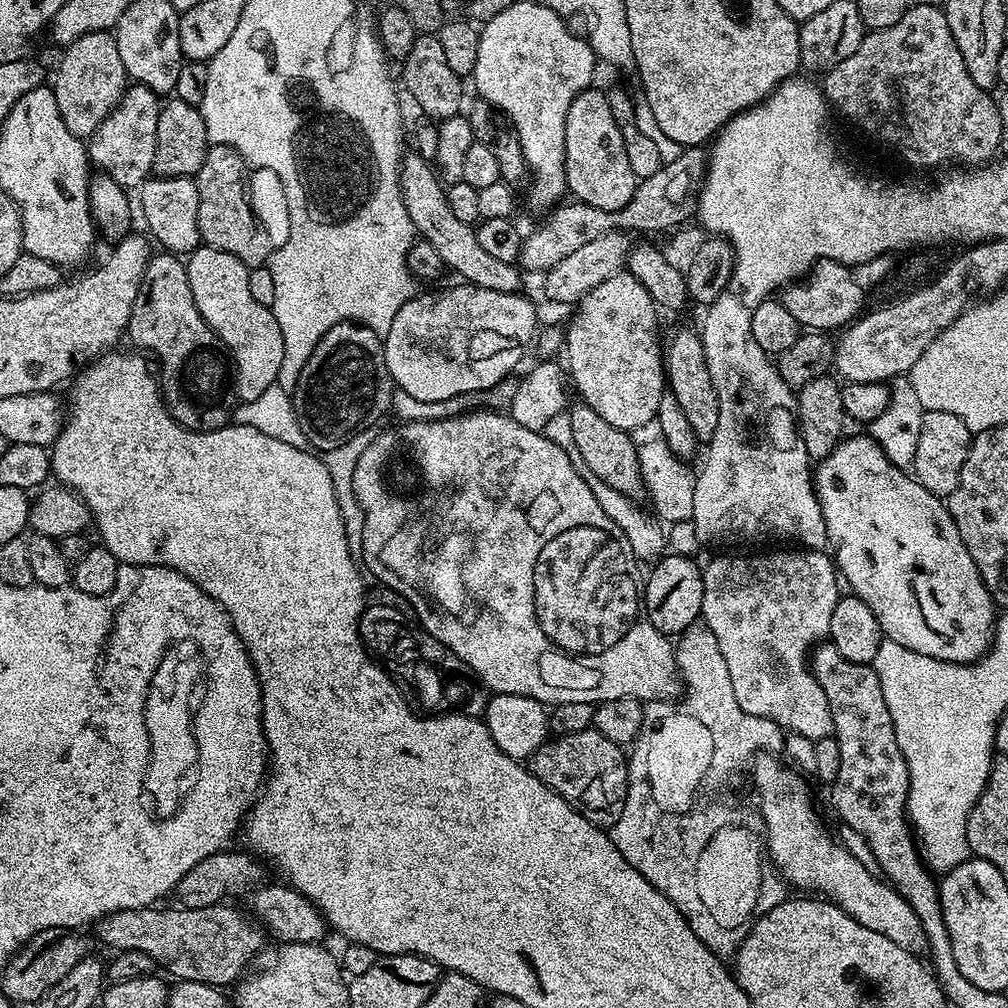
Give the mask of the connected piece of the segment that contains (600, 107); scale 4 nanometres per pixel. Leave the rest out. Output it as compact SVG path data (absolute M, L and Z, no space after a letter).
M589 86L570 102L570 110L566 114L566 182L567 191L572 192L577 201L598 207L606 211L618 211L630 202L638 183L634 171L630 170L629 159L626 158L626 143L623 142L622 130L614 122L610 114L610 105L605 93Z

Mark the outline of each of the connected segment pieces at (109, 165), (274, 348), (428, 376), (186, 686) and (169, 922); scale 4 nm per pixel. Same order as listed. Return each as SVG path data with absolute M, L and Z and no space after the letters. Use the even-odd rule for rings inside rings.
M136 82L125 88L124 96L120 99L116 109L106 117L102 126L98 126L98 130L87 141L86 147L91 167L109 176L114 182L118 182L118 186L122 186L125 190L139 189L140 185L153 175L152 163L158 138L158 114L161 107L161 97L151 92L146 85Z
M207 246L195 248L187 257L186 267L198 314L202 314L210 330L230 353L239 399L254 402L254 398L259 398L276 383L278 370L282 367L282 330L278 330L272 309L262 306L262 302L250 295L248 267L234 258L234 254L226 254L226 250Z
M456 282L453 288L440 288L437 292L423 292L413 296L394 314L390 330L382 336L386 370L393 385L399 391L401 388L410 399L440 404L456 396L487 393L494 385L509 379L524 351L533 347L538 332L536 308L524 294L486 290L467 282Z
M173 643L152 677L156 679L156 688L152 688L152 700L148 700L148 728L152 728L152 780L148 780L148 788L156 796L158 812L172 812L176 804L176 780L192 764L192 741L196 739L194 732L188 732L194 719L192 695L195 692L197 695L202 680L202 657L196 645Z
M221 902L214 906L206 906L205 908L185 908L183 906L175 906L176 908L160 908L164 906L149 906L146 908L131 908L130 910L122 910L115 912L109 916L102 917L95 925L96 932L100 935L100 940L104 944L109 944L112 950L116 952L125 952L126 950L142 950L142 954L150 954L150 958L154 958L154 962L161 969L165 968L170 975L174 976L177 981L189 980L190 982L200 982L215 986L224 986L222 984L235 985L249 971L248 963L255 958L260 952L260 947L264 944L264 936L266 932L263 927L251 915L243 916L236 908L231 908L231 903Z

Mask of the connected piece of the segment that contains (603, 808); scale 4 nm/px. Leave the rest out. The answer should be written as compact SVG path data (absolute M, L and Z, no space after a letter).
M594 727L580 733L548 738L530 757L530 770L554 790L582 818L605 830L611 829L626 806L628 757L621 745L603 737Z

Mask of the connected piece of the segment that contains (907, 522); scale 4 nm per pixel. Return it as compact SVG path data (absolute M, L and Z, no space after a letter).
M868 434L852 436L849 440L841 439L833 451L815 465L814 483L816 497L822 510L822 518L826 522L830 552L834 557L839 575L847 587L848 584L852 587L849 588L851 595L862 598L862 602L866 602L866 606L870 606L870 610L874 610L874 618L878 618L881 633L887 639L898 642L898 646L906 646L906 650L914 650L918 654L926 654L930 658L938 658L942 662L970 664L973 660L979 660L992 643L992 634L998 619L998 608L992 603L990 590L986 590L986 586L978 574L978 566L974 566L974 558L970 558L970 550L966 550L966 542L962 542L962 534L958 534L958 526L954 526L954 518L948 512L947 503L930 490L926 490L926 486L922 486L916 481L915 475L909 474L903 467L890 461L883 452L882 446Z

